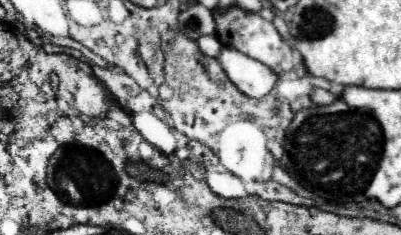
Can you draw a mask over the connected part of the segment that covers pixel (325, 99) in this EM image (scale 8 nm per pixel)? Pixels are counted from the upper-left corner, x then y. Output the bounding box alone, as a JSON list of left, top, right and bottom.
[312,89,340,105]

